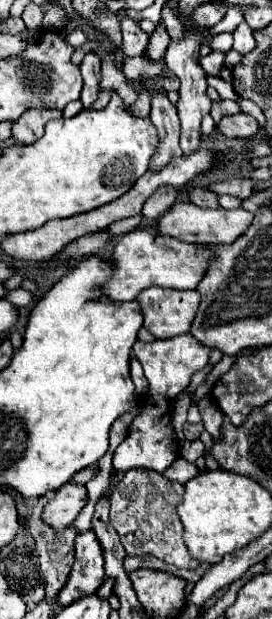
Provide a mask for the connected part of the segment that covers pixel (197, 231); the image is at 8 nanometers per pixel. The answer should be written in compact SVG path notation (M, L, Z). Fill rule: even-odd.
M179 202L175 204L157 224L161 234L185 240L185 242L201 242L201 244L229 244L235 242L241 234L245 234L245 230L249 228L249 224L253 222L253 214L237 208L237 210L209 210L209 208L199 208L191 202Z

